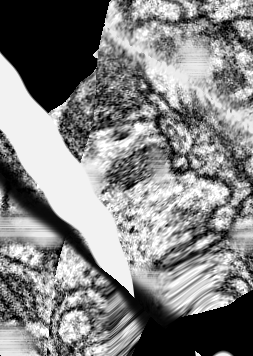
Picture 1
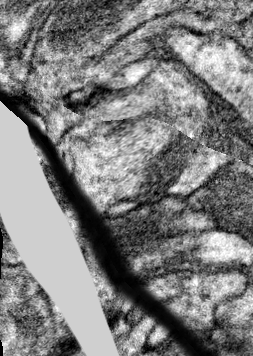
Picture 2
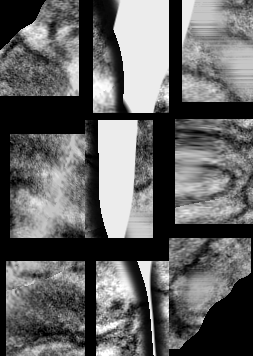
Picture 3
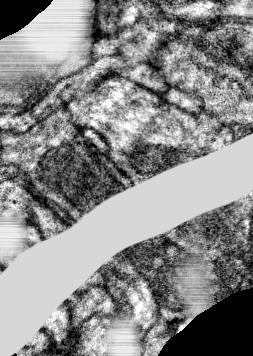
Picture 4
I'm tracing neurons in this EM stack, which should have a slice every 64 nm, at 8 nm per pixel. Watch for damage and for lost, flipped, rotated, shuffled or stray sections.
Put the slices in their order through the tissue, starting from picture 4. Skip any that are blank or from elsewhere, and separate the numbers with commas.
4, 2, 3, 1

